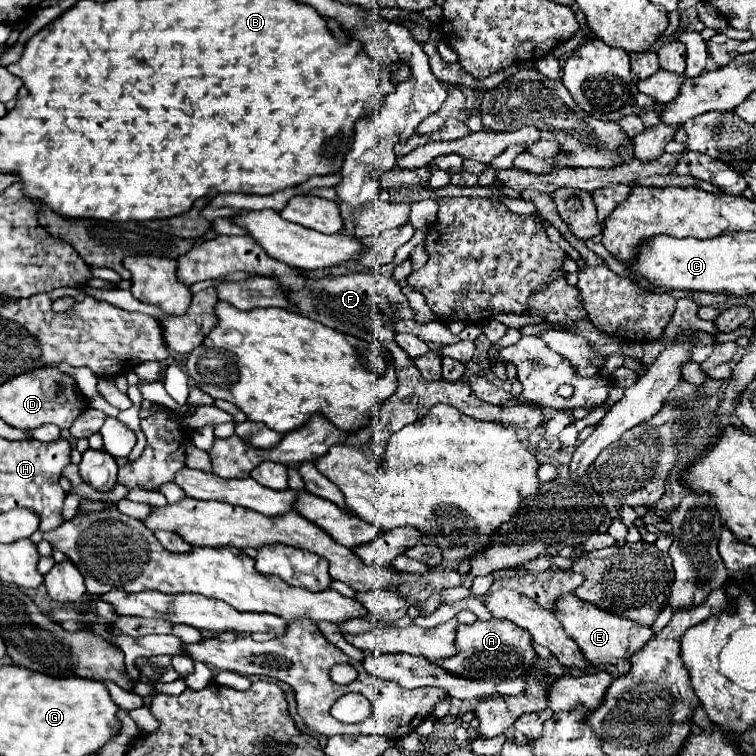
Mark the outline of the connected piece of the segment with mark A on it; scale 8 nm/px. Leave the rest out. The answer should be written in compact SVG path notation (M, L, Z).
M491 619L491 621L477 621L473 625L459 625L457 627L457 655L449 659L441 659L437 665L443 669L473 679L515 679L521 677L533 663L539 659L537 651L533 649L531 635L509 623L507 619Z

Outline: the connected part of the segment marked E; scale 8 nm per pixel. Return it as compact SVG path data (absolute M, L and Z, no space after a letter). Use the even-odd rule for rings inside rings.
M573 593L561 595L561 599L557 599L557 603L553 605L553 615L559 623L563 623L565 633L579 645L585 659L595 669L609 671L609 675L613 677L627 675L631 667L629 657L637 653L641 647L645 647L645 643L653 637L651 627L627 621L627 619L619 619L617 615L611 615L587 601L577 599Z

